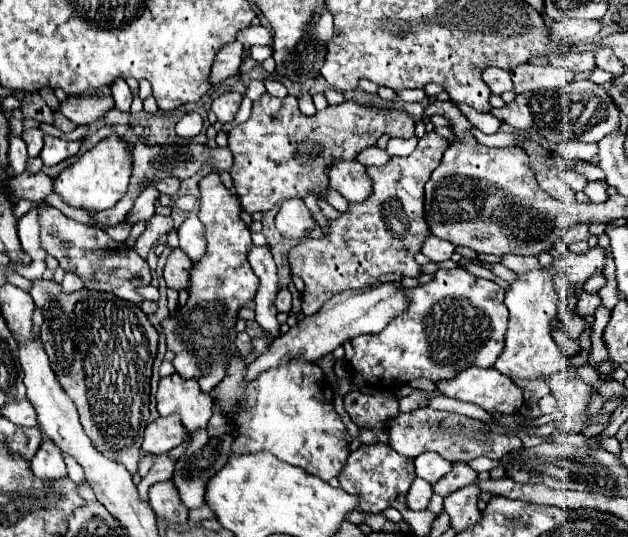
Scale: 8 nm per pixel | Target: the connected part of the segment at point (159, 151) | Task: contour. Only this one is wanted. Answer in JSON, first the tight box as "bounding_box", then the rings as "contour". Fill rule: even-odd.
{"bounding_box":[92,143,234,225],"contour":[[[138,143],[138,145],[134,145],[132,153],[134,153],[134,175],[130,181],[130,189],[110,211],[92,213],[98,223],[104,223],[104,225],[122,223],[126,219],[126,213],[132,209],[134,199],[142,193],[142,181],[156,181],[156,179],[164,179],[164,177],[192,177],[204,163],[214,165],[218,171],[230,171],[230,167],[234,163],[234,157],[228,151],[228,147],[216,147],[216,149],[202,147],[202,145],[162,145],[162,147],[154,145],[154,147],[148,147],[144,143]]]}

